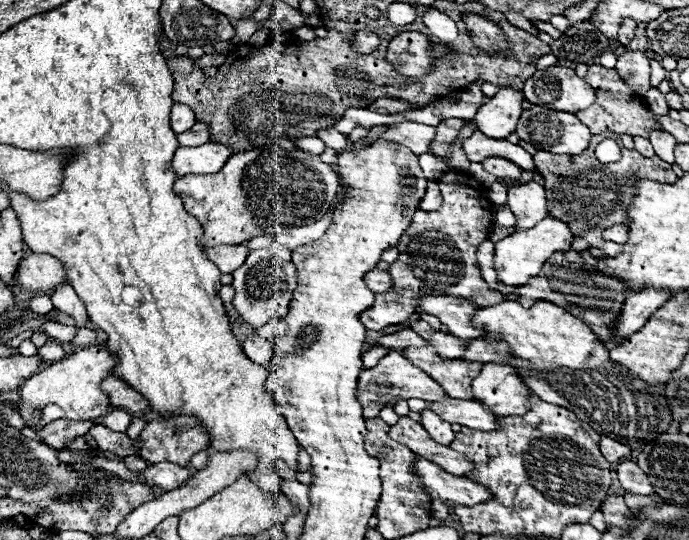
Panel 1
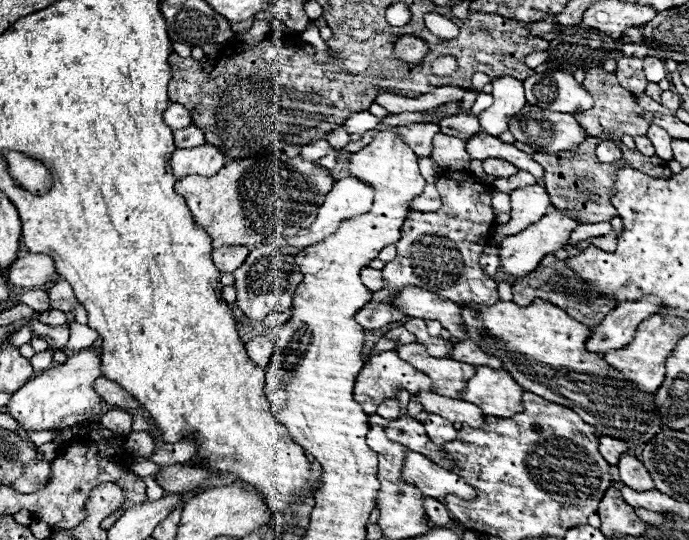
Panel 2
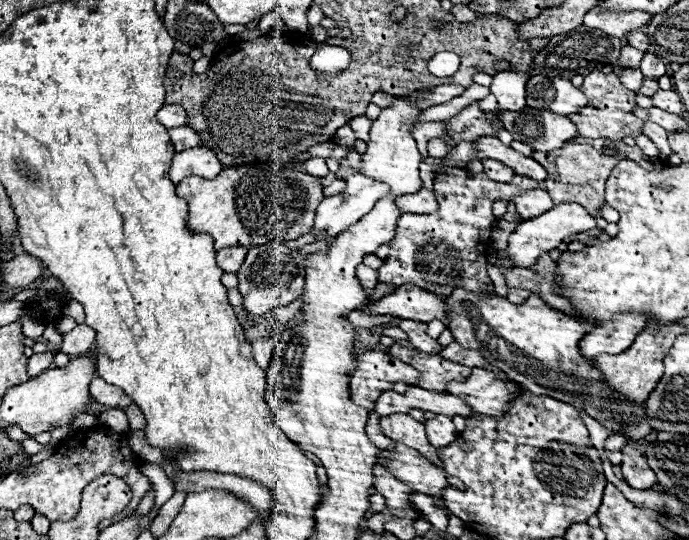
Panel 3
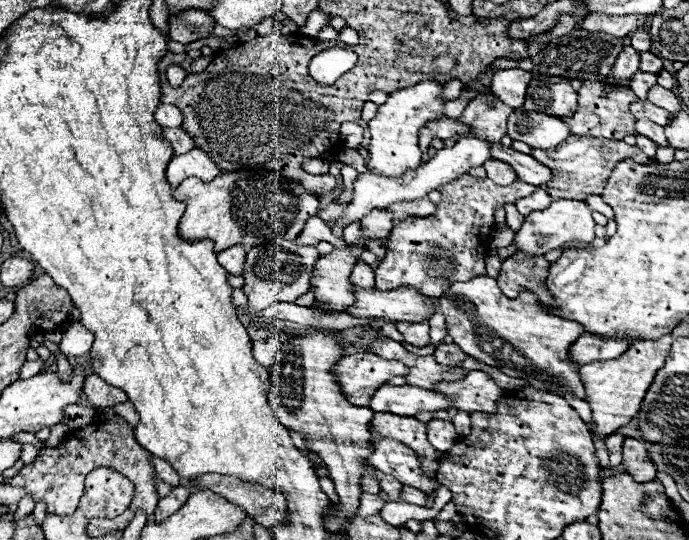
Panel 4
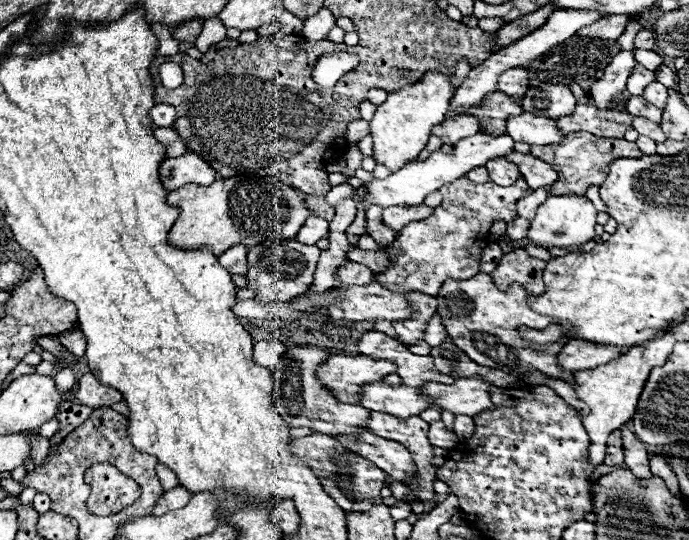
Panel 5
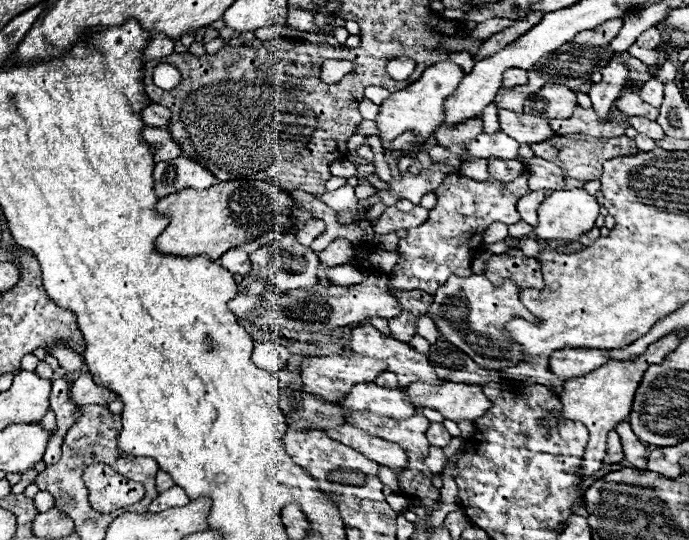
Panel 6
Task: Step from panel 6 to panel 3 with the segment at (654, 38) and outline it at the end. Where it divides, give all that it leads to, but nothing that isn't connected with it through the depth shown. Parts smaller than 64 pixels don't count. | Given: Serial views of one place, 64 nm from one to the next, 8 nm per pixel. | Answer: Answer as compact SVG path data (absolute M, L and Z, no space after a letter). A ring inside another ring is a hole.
M638 30L638 32L630 32L628 36L626 36L626 42L630 44L630 46L636 46L638 50L648 50L648 36L642 32L642 30Z

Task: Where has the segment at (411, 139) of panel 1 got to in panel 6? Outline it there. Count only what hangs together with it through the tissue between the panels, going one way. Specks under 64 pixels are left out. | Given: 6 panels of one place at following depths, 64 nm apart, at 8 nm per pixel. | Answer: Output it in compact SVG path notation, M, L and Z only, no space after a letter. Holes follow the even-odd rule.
M472 118L470 122L462 122L462 124L458 124L458 126L450 128L450 130L436 130L434 138L448 152L452 152L458 158L462 158L466 154L466 142L470 142L478 134L482 134L482 120Z

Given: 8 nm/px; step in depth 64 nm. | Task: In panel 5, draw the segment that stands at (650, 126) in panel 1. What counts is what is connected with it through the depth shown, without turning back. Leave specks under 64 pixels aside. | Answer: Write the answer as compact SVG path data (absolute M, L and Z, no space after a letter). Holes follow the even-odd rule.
M576 106L572 116L556 120L560 132L590 132L600 138L624 138L624 132L632 128L632 114L622 110L598 110L596 106Z

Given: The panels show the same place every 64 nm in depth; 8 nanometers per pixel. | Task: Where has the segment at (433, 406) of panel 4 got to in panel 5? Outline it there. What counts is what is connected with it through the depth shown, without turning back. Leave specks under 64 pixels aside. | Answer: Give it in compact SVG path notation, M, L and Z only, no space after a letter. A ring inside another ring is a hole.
M374 382L360 388L358 406L364 406L374 412L392 414L396 418L410 418L418 416L432 404L426 398L420 398L418 388L410 388L404 384L388 386L384 382Z

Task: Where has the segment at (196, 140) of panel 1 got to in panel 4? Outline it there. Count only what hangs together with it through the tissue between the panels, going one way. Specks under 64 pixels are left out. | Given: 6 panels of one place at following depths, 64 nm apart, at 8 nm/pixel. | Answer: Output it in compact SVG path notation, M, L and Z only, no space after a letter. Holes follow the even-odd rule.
M162 128L162 136L164 136L164 140L168 140L168 142L172 144L172 148L174 148L174 154L176 154L176 156L186 154L188 150L192 150L192 148L194 148L192 138L190 138L188 134L184 134L184 130L182 130L182 128L178 128L178 130L166 130L166 128Z

